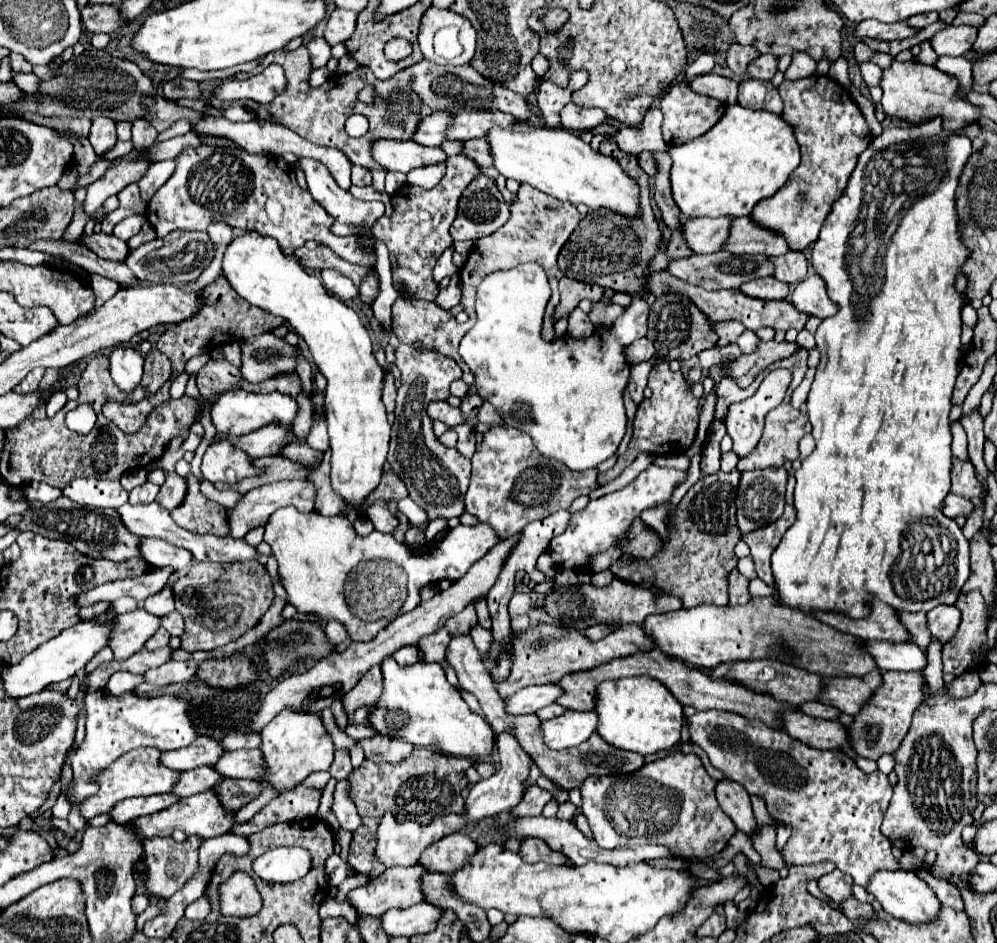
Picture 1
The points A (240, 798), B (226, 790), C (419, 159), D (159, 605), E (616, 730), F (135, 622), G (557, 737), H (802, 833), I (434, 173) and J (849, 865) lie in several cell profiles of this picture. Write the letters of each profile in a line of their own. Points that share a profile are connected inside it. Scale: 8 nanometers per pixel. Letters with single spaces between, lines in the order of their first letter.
A B
C
D
E
F
G
H J
I

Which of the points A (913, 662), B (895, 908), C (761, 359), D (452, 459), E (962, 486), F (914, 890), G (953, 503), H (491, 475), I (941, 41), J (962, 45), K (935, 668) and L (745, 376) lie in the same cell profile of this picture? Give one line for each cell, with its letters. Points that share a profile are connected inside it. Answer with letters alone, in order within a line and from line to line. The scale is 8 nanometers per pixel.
A
B F
C L
D
E
G
H
I J
K

